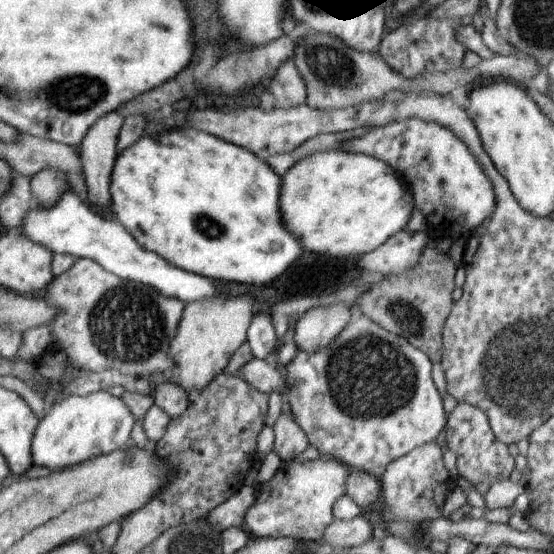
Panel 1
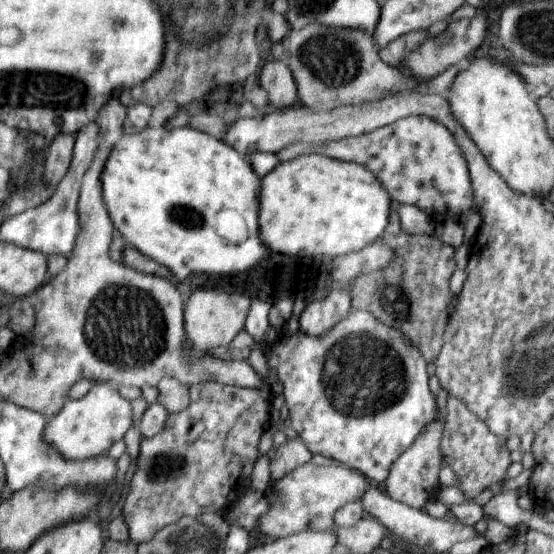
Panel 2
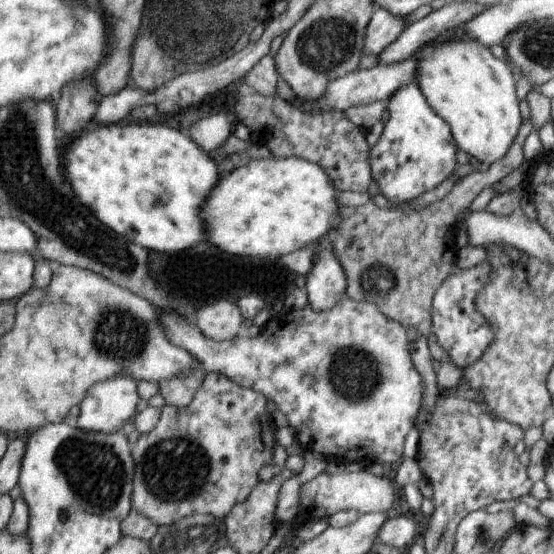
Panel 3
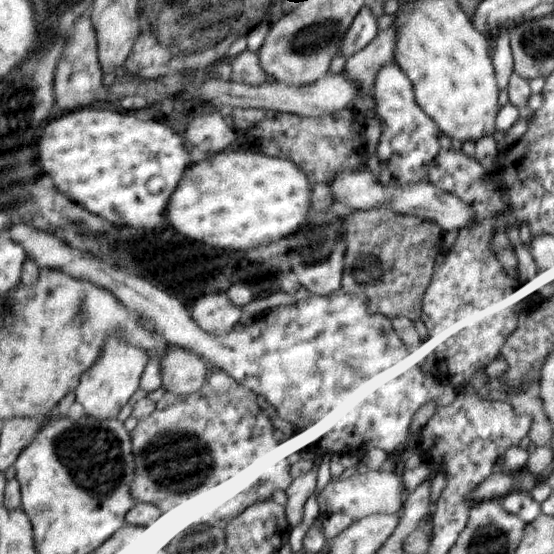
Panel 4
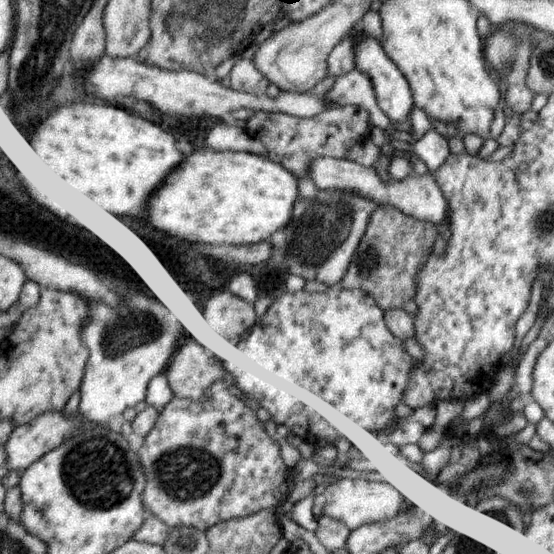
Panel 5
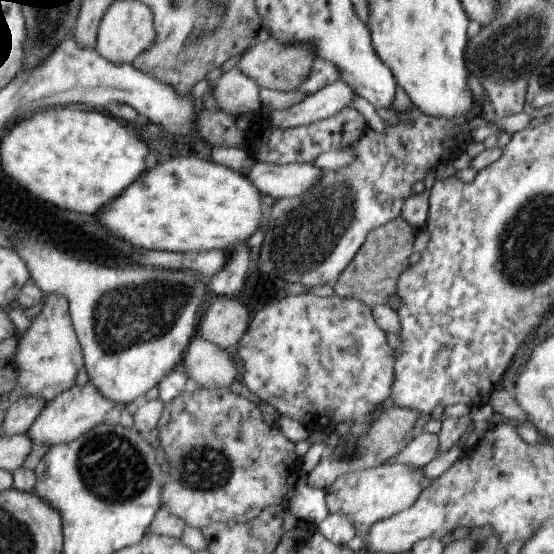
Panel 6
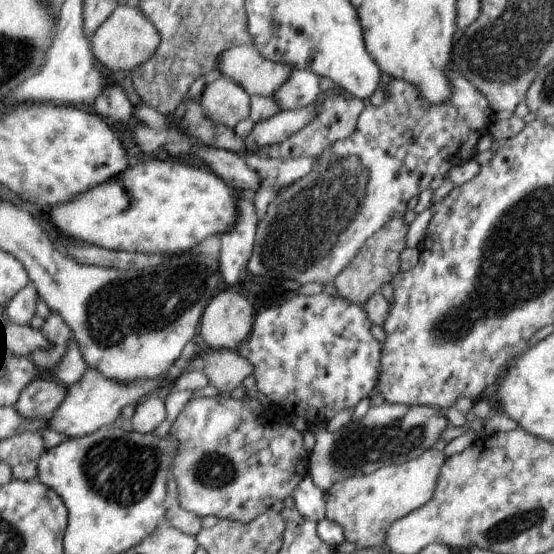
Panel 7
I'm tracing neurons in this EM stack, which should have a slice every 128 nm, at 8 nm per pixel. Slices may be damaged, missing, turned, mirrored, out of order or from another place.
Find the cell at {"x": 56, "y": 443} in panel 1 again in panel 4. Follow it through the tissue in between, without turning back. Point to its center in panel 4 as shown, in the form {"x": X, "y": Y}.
{"x": 106, "y": 388}

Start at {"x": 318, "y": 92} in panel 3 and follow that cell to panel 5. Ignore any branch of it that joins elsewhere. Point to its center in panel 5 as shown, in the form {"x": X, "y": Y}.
{"x": 296, "y": 60}

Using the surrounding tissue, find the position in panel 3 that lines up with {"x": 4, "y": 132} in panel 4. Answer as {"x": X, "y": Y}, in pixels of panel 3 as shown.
{"x": 11, "y": 142}

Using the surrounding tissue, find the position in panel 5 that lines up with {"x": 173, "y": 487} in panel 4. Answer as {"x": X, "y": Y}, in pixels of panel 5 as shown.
{"x": 175, "y": 500}

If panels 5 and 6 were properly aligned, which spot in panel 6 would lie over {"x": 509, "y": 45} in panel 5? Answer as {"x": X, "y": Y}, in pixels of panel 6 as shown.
{"x": 506, "y": 49}

